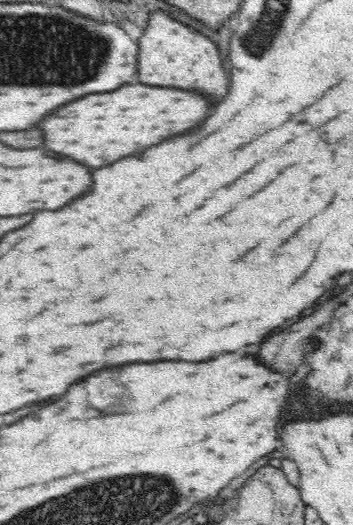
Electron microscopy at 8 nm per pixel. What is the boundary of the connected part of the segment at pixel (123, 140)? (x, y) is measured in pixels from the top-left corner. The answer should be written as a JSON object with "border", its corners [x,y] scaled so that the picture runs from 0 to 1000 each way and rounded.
{"border":[[[365,158],[312,177],[255,177],[215,192],[176,200],[113,230],[122,276],[167,299],[227,307],[249,322],[295,322],[306,307],[340,307],[340,299],[380,299],[419,276],[453,276],[487,261],[521,257],[589,215],[581,185],[541,173],[453,170],[402,158]]]}

